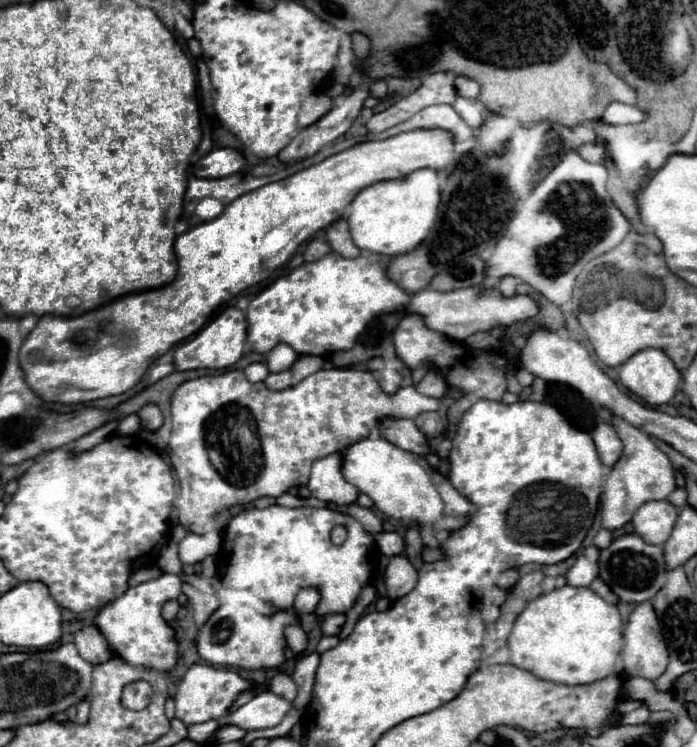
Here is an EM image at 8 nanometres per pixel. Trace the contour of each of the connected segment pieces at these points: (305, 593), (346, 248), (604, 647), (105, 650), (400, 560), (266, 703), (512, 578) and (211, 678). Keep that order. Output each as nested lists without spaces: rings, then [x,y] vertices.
[[[304,588],[296,594],[296,600],[294,600],[294,610],[298,614],[310,614],[316,610],[320,602],[320,594],[316,588]]]
[[[336,220],[328,230],[326,230],[326,240],[330,244],[330,248],[344,256],[344,258],[356,258],[360,254],[360,250],[354,246],[350,234],[348,234],[348,224],[346,220]]]
[[[562,586],[534,598],[516,618],[508,636],[510,662],[558,684],[590,684],[606,678],[622,650],[622,620],[618,608],[590,588]]]
[[[86,626],[86,628],[78,630],[74,644],[76,644],[80,656],[94,666],[104,664],[112,658],[112,652],[110,652],[104,636],[100,634],[100,630],[96,626]]]
[[[392,556],[386,568],[386,576],[384,576],[388,598],[396,600],[408,594],[408,590],[416,586],[416,578],[418,578],[418,572],[406,556]]]
[[[260,692],[256,694],[248,704],[228,712],[226,722],[244,730],[262,730],[272,728],[282,722],[286,712],[290,710],[290,702],[272,694],[272,692]]]
[[[512,568],[512,570],[506,570],[506,572],[502,572],[500,576],[498,576],[498,586],[500,588],[504,588],[504,590],[510,590],[510,588],[514,588],[514,584],[520,580],[520,570],[516,570],[516,568]]]
[[[192,664],[186,674],[182,676],[176,694],[174,694],[174,704],[176,704],[176,718],[182,720],[184,724],[198,724],[206,720],[220,720],[236,696],[249,688],[250,683],[244,680],[240,674],[228,668],[216,668],[210,664]]]

